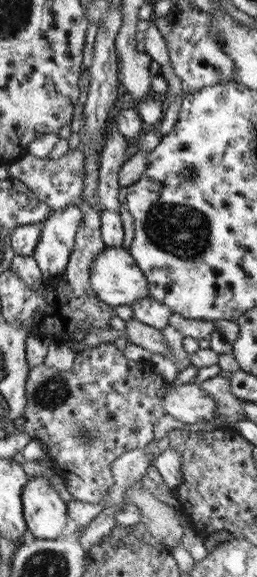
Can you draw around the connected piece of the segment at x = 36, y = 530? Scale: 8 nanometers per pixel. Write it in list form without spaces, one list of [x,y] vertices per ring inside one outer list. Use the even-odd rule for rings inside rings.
[[[42,477],[27,478],[20,492],[25,526],[37,540],[55,540],[66,526],[67,506]]]

